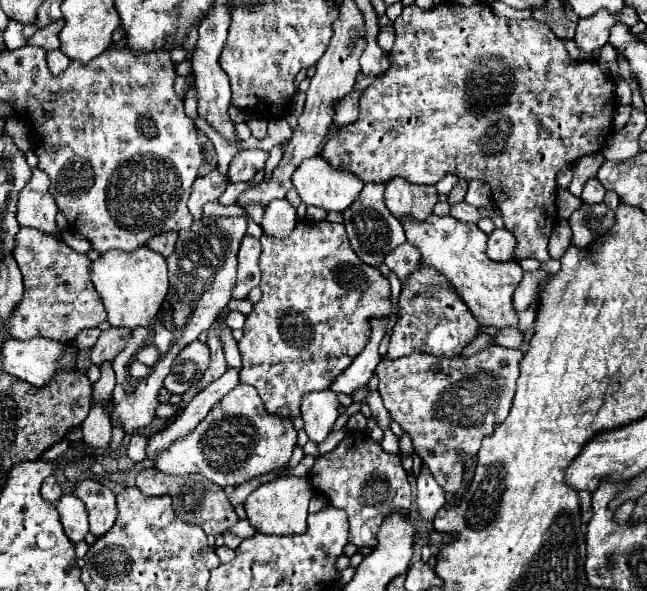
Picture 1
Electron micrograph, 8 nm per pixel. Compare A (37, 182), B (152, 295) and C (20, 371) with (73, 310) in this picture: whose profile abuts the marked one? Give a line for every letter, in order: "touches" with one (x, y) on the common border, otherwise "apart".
A: touches (37, 230)
B: touches (97, 292)
C: touches (39, 336)

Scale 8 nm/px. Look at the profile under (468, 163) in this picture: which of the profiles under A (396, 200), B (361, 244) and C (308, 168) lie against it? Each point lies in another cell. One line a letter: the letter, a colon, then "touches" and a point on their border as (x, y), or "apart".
A: touches (410, 182)
B: touches (375, 182)
C: touches (342, 168)

